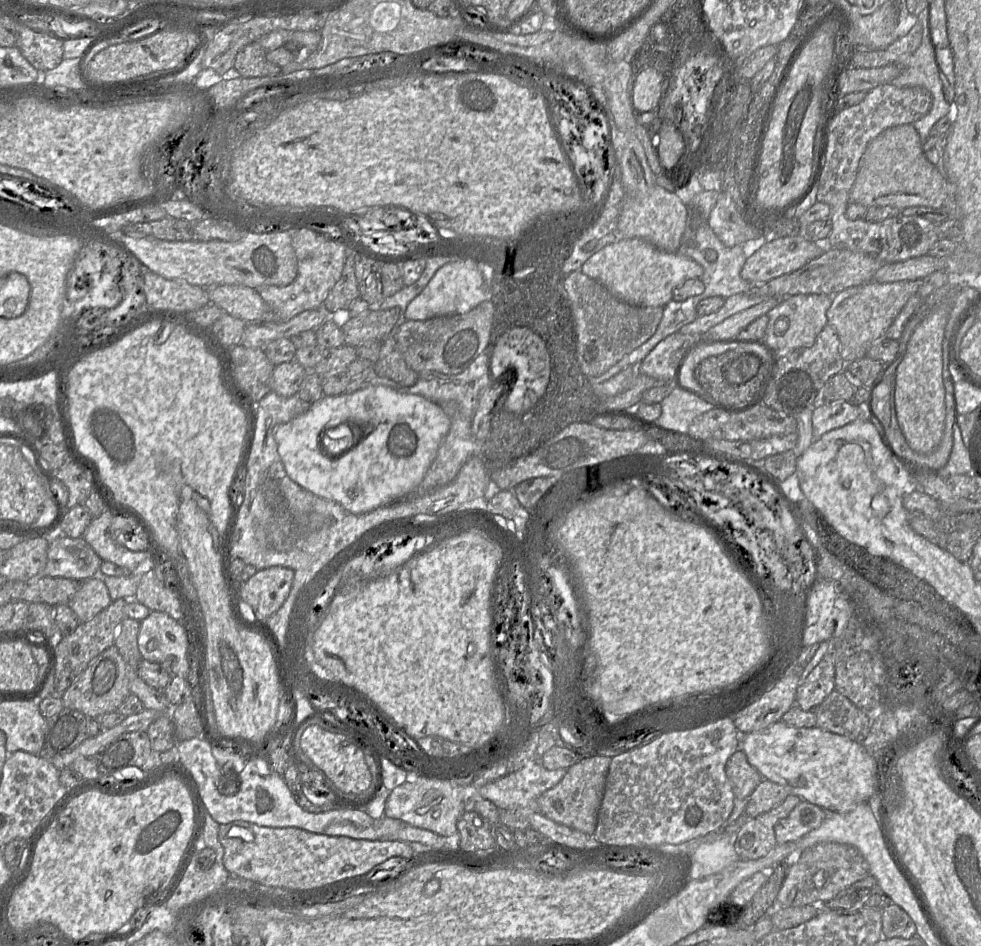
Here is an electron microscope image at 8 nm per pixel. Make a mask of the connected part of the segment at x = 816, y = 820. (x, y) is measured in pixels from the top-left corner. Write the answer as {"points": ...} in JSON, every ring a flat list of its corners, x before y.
{"points":[[801,801,774,827,777,844,796,841,810,831,818,828,826,819,828,812,808,801]]}

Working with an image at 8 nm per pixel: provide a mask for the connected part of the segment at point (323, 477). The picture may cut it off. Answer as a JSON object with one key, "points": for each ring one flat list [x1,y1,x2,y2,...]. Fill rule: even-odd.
{"points":[[378,385,368,387,351,394,344,393,339,396,323,396,319,401,313,403,305,414,289,421,288,423,278,426,274,437,285,471,295,483,317,496,340,504,342,507,354,514,360,514,376,509,382,505,392,503,400,498,405,498,404,496,407,493,413,491,421,483,428,468,434,461,438,453,438,449,447,435,449,428,450,418,438,404,419,395,412,395,402,391,397,391,387,386],[343,423,350,423,349,428,353,429,352,433,355,435,355,446,342,455,334,457,326,452,325,445,322,447,322,438,327,430,335,428]]}

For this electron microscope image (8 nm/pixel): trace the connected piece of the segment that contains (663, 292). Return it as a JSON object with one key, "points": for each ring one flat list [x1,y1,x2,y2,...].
{"points":[[639,238,606,245,582,265,581,271,600,282,616,299,640,307,664,307,672,300,675,288,703,274,702,266,691,258,663,251]]}

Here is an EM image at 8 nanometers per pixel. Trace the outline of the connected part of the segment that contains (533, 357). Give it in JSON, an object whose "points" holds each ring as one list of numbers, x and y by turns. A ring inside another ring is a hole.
{"points":[[514,327,504,333,490,349,490,375,504,378,510,388,504,409,513,414,523,414,533,408,544,395,550,379,551,358,545,341,528,327]]}

